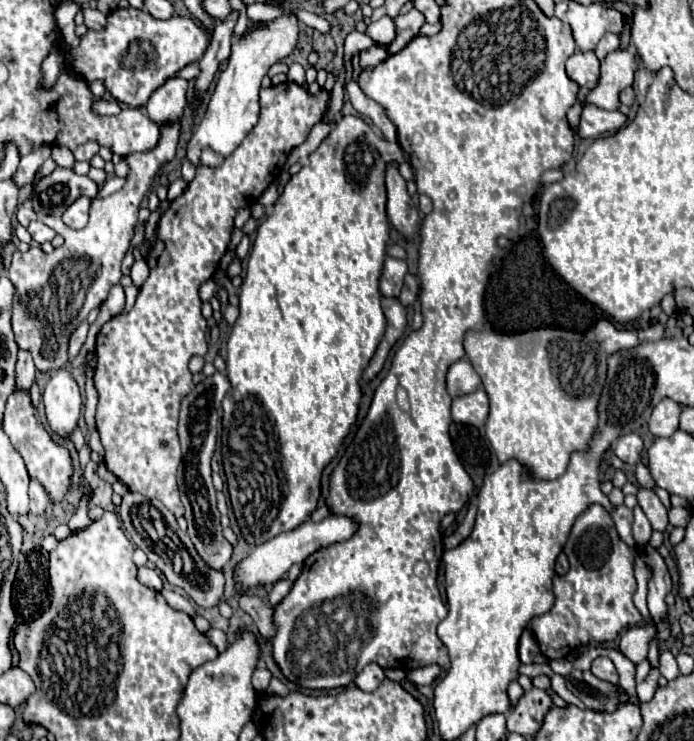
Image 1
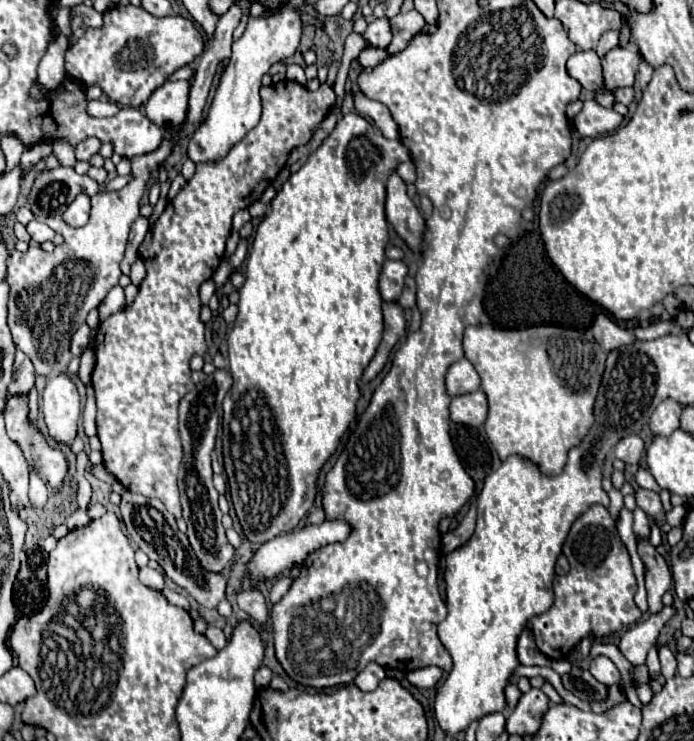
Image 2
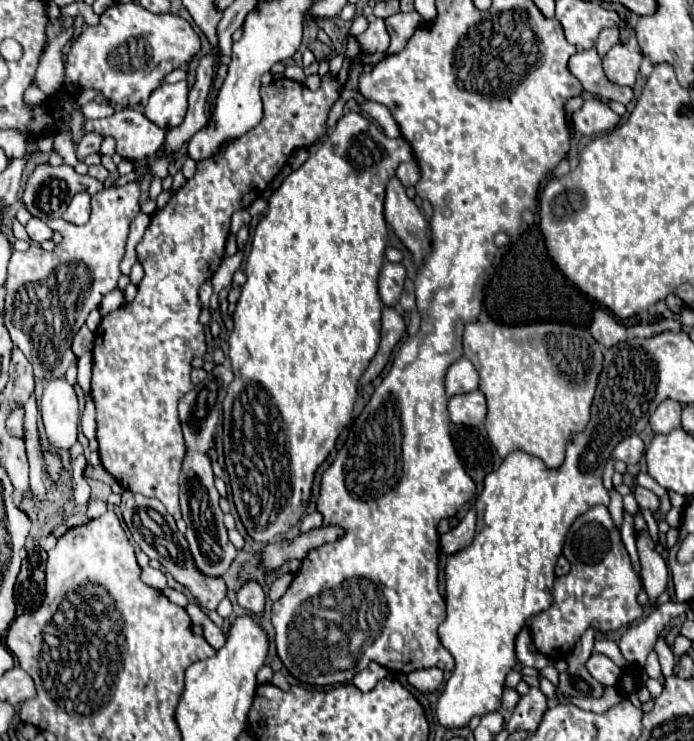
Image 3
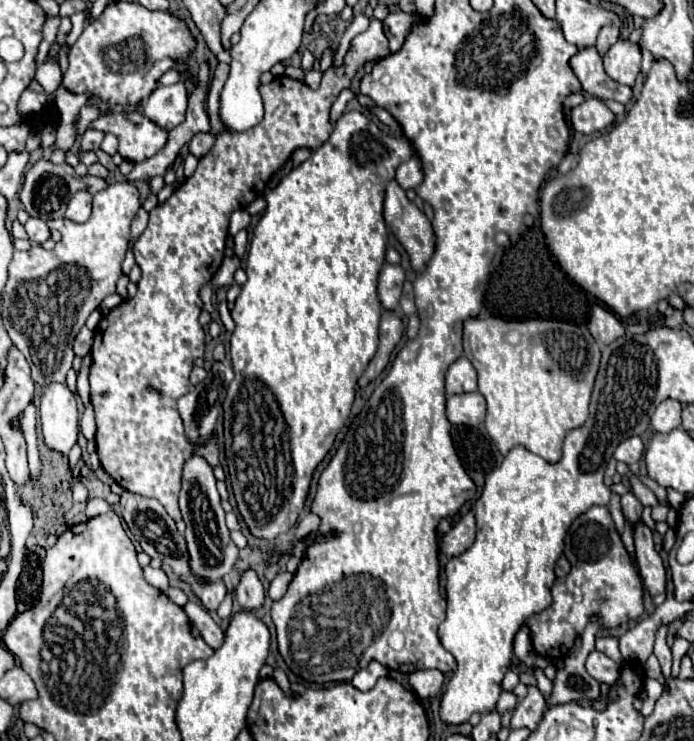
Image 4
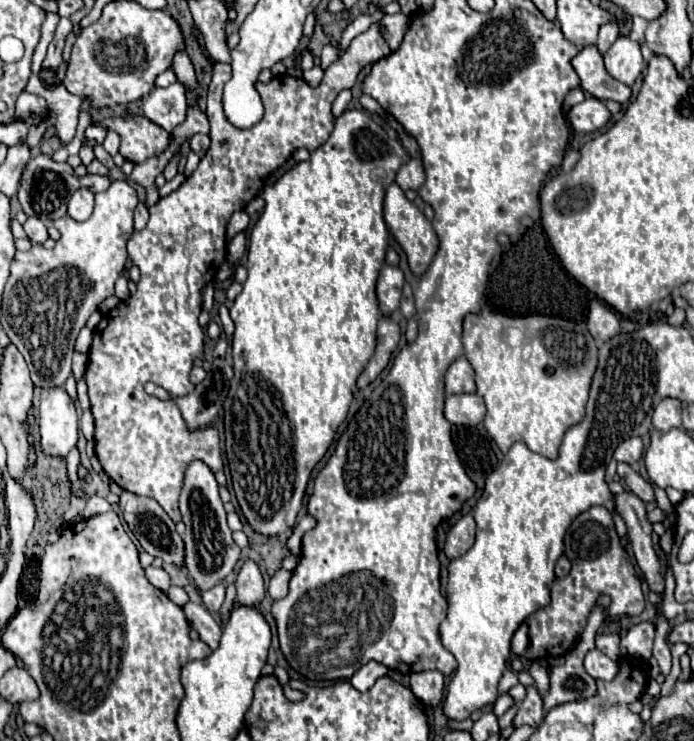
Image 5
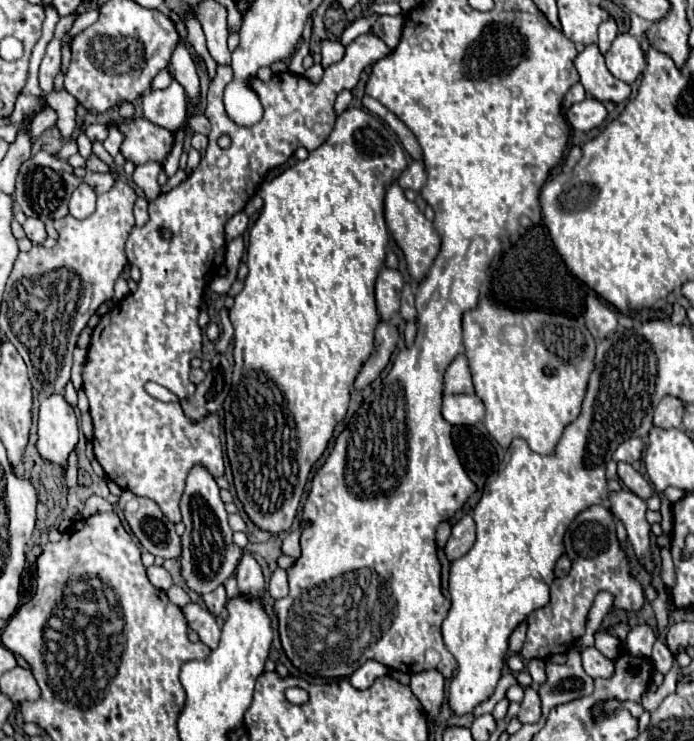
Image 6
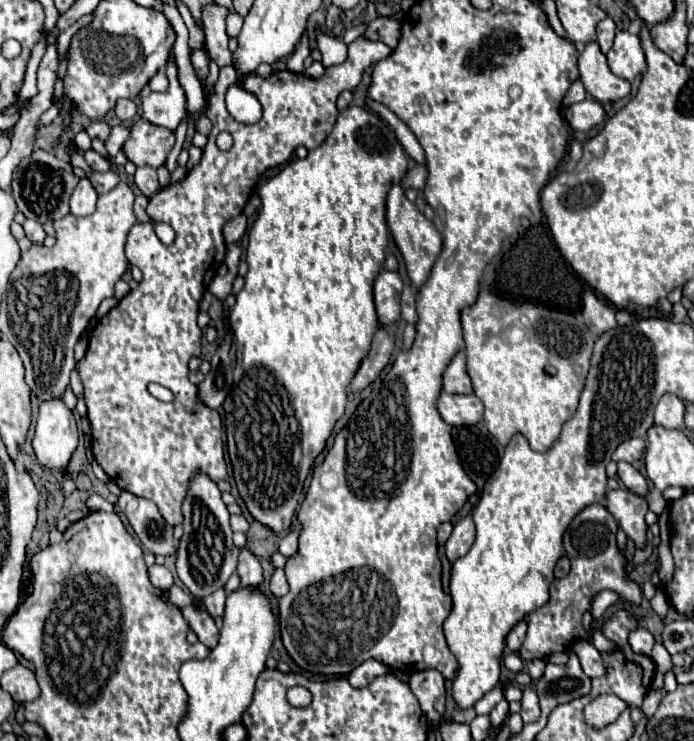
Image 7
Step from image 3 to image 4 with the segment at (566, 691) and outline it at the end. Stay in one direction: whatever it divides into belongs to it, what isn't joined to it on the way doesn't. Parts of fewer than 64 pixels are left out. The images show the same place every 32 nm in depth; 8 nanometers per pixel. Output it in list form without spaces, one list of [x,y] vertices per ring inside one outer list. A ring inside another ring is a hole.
[[[592,616],[584,634],[580,636],[574,650],[564,658],[564,666],[556,670],[556,678],[552,682],[552,694],[546,698],[548,708],[554,704],[566,704],[584,698],[598,698],[600,686],[586,672],[584,660],[595,650],[596,635],[600,628],[600,618]]]

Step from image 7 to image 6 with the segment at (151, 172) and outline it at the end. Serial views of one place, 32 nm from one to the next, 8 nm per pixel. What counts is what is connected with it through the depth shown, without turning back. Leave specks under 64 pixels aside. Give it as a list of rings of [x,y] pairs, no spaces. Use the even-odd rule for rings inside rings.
[[[148,162],[144,166],[138,166],[136,172],[132,175],[134,184],[144,190],[148,202],[152,202],[160,194],[160,184],[158,184],[158,172],[160,172],[160,168],[162,168],[162,164],[158,166],[154,162]]]

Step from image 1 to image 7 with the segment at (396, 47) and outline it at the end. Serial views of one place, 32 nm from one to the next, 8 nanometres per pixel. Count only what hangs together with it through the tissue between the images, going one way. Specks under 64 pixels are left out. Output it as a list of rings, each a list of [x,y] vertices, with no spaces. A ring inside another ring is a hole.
[[[380,16],[380,18],[372,20],[366,26],[362,38],[366,38],[366,40],[382,40],[390,48],[396,48],[398,38],[400,38],[400,22],[394,22],[390,18],[386,18],[386,16]]]

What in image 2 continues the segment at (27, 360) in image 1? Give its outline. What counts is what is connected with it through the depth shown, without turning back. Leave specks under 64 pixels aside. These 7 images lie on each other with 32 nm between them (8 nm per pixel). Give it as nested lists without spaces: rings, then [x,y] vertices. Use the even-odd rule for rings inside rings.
[[[16,350],[16,356],[14,356],[14,380],[10,382],[8,398],[10,396],[28,396],[32,388],[34,388],[32,362],[22,350]]]

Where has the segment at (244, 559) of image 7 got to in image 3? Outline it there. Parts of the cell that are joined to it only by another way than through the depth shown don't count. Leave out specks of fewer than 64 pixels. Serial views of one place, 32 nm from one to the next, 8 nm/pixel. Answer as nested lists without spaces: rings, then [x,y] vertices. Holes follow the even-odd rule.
[[[254,578],[246,580],[240,586],[240,590],[238,590],[238,604],[244,610],[248,610],[250,614],[254,614],[254,616],[262,614],[262,610],[264,610],[264,590]]]

